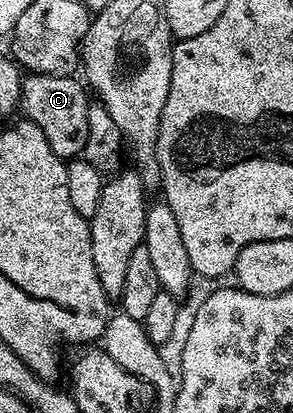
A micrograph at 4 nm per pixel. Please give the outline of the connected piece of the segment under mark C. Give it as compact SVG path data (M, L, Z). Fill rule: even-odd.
M37 72L29 75L22 84L23 115L40 127L42 134L46 134L46 142L50 142L50 150L54 150L54 154L58 154L65 162L79 157L86 146L90 96L85 85L81 81L80 85L76 78L72 74L51 76Z

